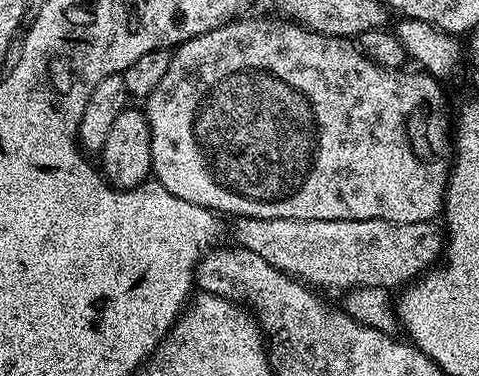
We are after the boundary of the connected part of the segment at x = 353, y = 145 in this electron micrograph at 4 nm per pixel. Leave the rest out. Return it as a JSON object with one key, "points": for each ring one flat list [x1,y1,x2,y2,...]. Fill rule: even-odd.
{"points":[[245,16,243,19,237,19,228,22,228,24,209,29,201,37,192,37,189,41,179,42,175,46,172,54,172,62,169,70,166,71,162,83,154,87,154,91,146,99,146,116,150,135,152,136,152,177,166,191,172,195,178,195,180,199,186,199,188,203,201,205,207,209,215,211,217,214,232,213,241,217,257,217,258,219,382,219,383,221,393,221,394,223,422,223,423,221,435,222,444,212,444,196,448,194,448,179,452,175,454,164,454,117,448,114,448,97,444,94,444,89,440,86,441,82,433,77,431,73,415,71,393,71,384,69,381,65,376,65,370,58,361,51,359,44,355,40,346,37,331,37,322,35,304,28,303,25,297,25,295,21,287,19,275,19,271,21,268,17]]}

